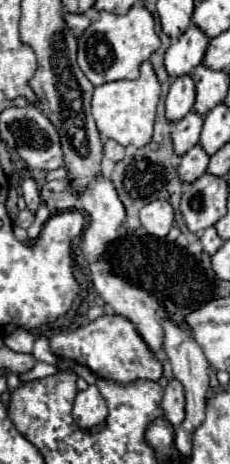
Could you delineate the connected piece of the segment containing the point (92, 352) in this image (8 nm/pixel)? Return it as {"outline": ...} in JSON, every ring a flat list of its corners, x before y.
{"outline":[[102,315,86,327,58,333,50,339,50,349,56,357,72,359,80,365,86,365,94,375,118,383,130,383,134,379,158,381,162,377,162,361,156,359,142,335,138,335,134,323,122,315]]}

